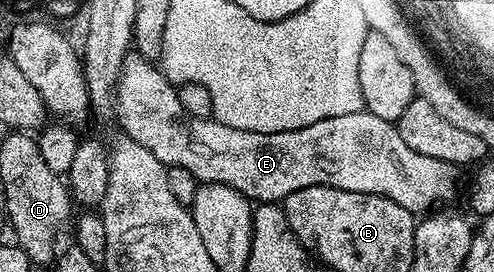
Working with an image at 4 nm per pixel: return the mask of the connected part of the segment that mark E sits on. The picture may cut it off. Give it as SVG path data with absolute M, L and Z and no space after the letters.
M129 52L126 60L122 64L122 72L120 79L116 85L116 109L115 113L120 114L120 122L124 125L123 133L127 137L132 138L138 144L142 144L144 148L150 148L150 152L154 152L154 156L158 156L158 160L164 166L177 166L178 168L186 168L186 172L190 172L195 176L197 183L217 182L218 184L226 184L230 188L234 188L238 192L242 192L253 203L275 202L283 203L284 199L290 197L294 192L298 192L302 188L310 188L311 186L329 186L330 188L342 188L346 192L366 192L367 194L377 194L378 196L386 196L390 200L394 200L396 204L402 204L402 208L406 208L406 212L410 212L414 216L424 216L429 212L435 211L441 204L448 204L452 197L456 194L456 174L457 167L451 162L443 162L442 160L434 160L434 156L422 156L422 152L414 152L414 148L406 148L406 140L402 140L402 136L396 130L395 122L387 122L382 120L382 116L374 116L370 111L362 109L358 112L350 112L342 116L330 116L326 120L318 120L318 124L310 124L306 128L294 128L290 132L250 132L249 130L239 130L238 128L230 128L216 121L211 116L199 118L196 114L191 114L184 107L184 102L180 99L177 87L164 75L163 70L151 58L143 58L137 52Z

